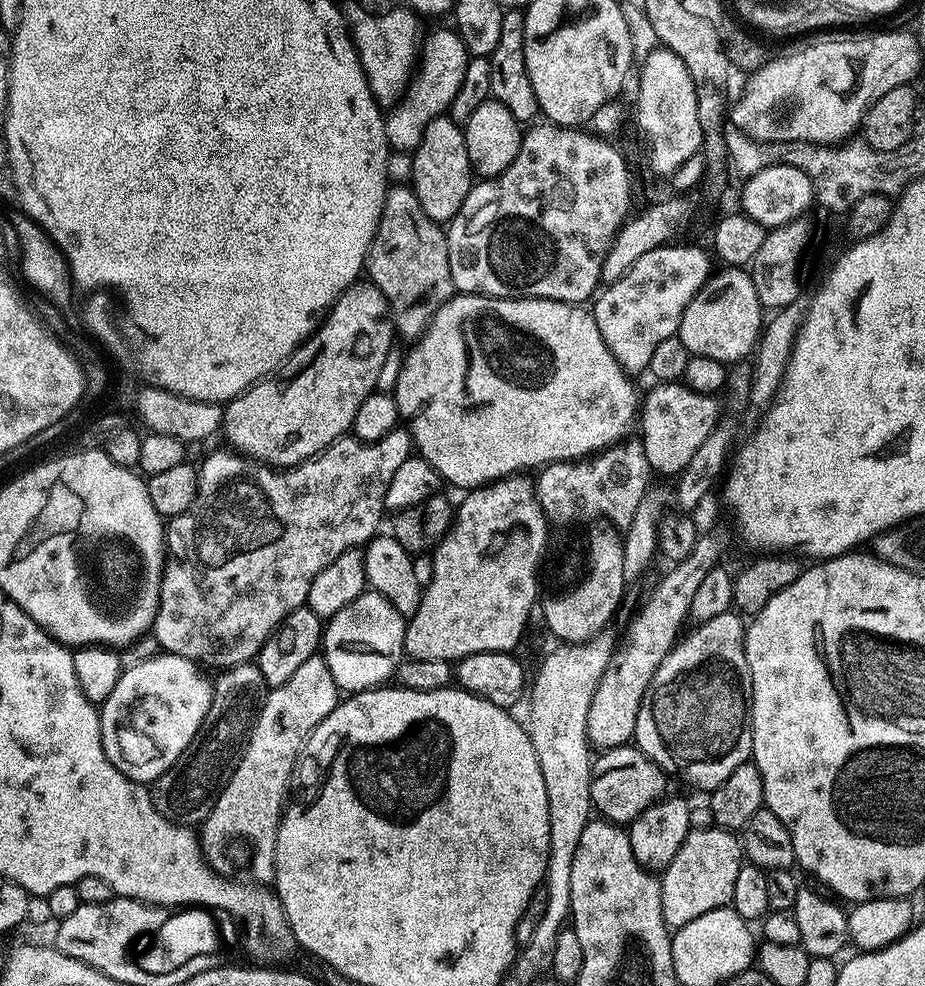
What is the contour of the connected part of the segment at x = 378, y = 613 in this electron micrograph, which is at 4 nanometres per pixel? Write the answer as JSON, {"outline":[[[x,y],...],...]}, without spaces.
{"outline":[[[365,590],[330,617],[322,632],[322,655],[341,693],[366,692],[395,677],[406,656],[405,627],[406,617],[398,614],[386,597],[371,590]]]}

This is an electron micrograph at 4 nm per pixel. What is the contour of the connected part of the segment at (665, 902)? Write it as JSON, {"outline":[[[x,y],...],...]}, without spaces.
{"outline":[[[696,826],[689,831],[678,854],[674,854],[674,862],[664,869],[660,880],[662,914],[669,929],[681,928],[709,910],[731,905],[734,882],[742,863],[741,841],[732,836],[735,835],[731,831],[715,826]]]}

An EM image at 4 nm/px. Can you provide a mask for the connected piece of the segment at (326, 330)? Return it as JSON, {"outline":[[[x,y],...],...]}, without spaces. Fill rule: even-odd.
{"outline":[[[357,282],[351,284],[347,290],[338,298],[338,302],[328,311],[327,316],[320,324],[319,328],[280,365],[278,371],[263,379],[258,383],[247,388],[240,396],[235,396],[233,400],[227,401],[224,408],[224,423],[222,425],[222,436],[225,436],[231,447],[235,449],[239,455],[261,464],[267,464],[277,470],[287,470],[296,467],[304,460],[308,460],[311,456],[316,456],[323,448],[328,448],[335,440],[339,440],[341,436],[351,433],[352,423],[354,422],[354,414],[358,414],[358,406],[362,406],[362,402],[366,402],[366,398],[377,391],[380,375],[384,372],[384,363],[388,360],[388,355],[392,352],[392,339],[397,339],[396,324],[392,321],[392,307],[388,305],[388,299],[382,294],[382,290],[378,290],[378,286],[371,282]]]}

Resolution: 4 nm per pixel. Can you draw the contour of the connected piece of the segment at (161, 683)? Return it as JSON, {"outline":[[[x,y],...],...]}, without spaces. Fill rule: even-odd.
{"outline":[[[159,654],[136,664],[133,668],[125,667],[118,678],[118,686],[106,698],[104,704],[99,705],[100,733],[102,746],[106,750],[106,758],[114,762],[114,766],[124,776],[137,782],[155,782],[160,775],[190,746],[194,734],[198,734],[198,726],[208,719],[208,711],[212,705],[211,679],[203,676],[201,665],[194,660],[187,660],[181,656]]]}

